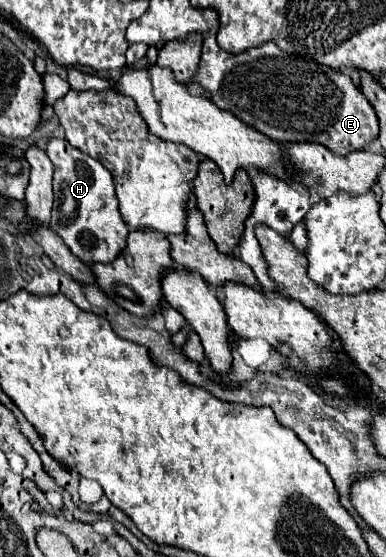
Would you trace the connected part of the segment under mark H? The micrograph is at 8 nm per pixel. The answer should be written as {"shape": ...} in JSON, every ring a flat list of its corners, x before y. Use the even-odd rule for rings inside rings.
{"shape":[[52,138,46,154,54,164,54,208,50,228,84,264,92,266,96,262,112,262,124,250,126,236,130,232,118,210,112,174,98,164,98,160,72,148,66,140]]}

